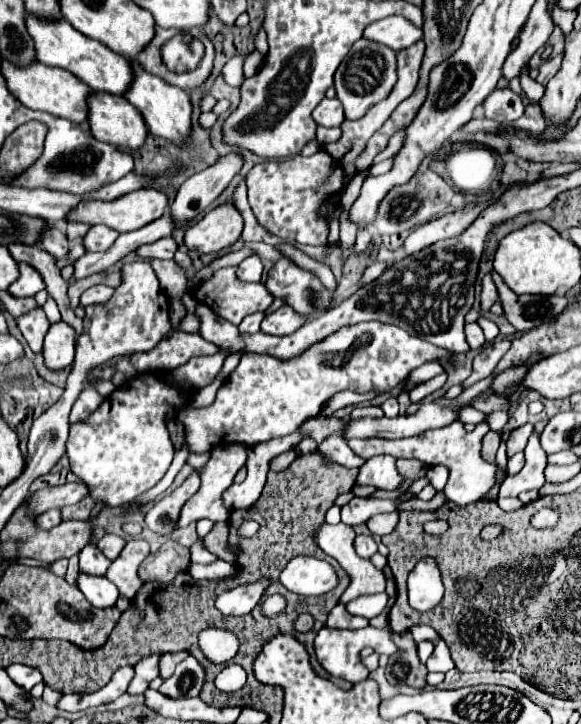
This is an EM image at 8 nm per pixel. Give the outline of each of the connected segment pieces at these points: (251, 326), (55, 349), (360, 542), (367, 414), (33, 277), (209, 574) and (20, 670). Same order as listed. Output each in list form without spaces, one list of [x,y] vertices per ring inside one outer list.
[[[255,312],[255,314],[249,314],[241,324],[239,324],[239,330],[243,334],[253,334],[253,332],[259,332],[259,324],[261,320],[265,318],[265,312]]]
[[[65,322],[53,324],[45,336],[43,346],[45,366],[49,370],[63,370],[73,364],[73,356],[75,356],[75,330]]]
[[[357,536],[355,538],[355,550],[361,558],[371,558],[377,552],[377,542],[373,540],[373,536]]]
[[[363,406],[363,408],[353,408],[351,412],[351,420],[359,420],[359,418],[381,418],[383,410],[379,406]]]
[[[19,264],[21,276],[17,280],[17,284],[11,284],[9,292],[17,298],[27,298],[27,296],[35,296],[39,290],[45,288],[39,272],[35,272],[35,268],[31,268],[29,264]]]
[[[215,560],[211,564],[191,564],[189,574],[195,580],[223,580],[223,578],[235,576],[237,568],[227,566],[227,562],[223,562],[223,560]]]
[[[11,664],[11,666],[7,668],[7,674],[9,674],[9,678],[11,678],[17,686],[21,686],[21,688],[25,688],[25,690],[31,690],[35,684],[43,682],[43,676],[41,676],[41,672],[39,672],[37,668],[23,666],[23,664]]]

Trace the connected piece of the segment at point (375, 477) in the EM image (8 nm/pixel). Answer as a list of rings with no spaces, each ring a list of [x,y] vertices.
[[[373,456],[359,470],[357,484],[371,484],[379,490],[397,492],[399,486],[403,484],[403,480],[405,478],[395,468],[393,456]]]

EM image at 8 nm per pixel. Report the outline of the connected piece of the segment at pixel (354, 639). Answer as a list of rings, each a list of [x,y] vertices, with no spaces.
[[[321,628],[317,638],[315,638],[315,654],[321,662],[321,666],[333,674],[333,676],[339,676],[339,678],[345,678],[353,684],[361,682],[367,678],[369,670],[361,664],[361,650],[365,646],[371,646],[375,652],[379,654],[387,654],[387,656],[393,656],[393,654],[401,654],[401,648],[397,648],[397,644],[393,644],[389,632],[385,630],[377,630],[377,628],[363,628],[363,630],[331,630],[331,628]]]

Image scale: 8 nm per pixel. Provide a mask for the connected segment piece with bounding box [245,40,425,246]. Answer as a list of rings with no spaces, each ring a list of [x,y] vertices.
[[[421,40],[421,42],[413,44],[411,48],[405,48],[397,54],[399,80],[397,80],[393,92],[389,94],[387,100],[375,104],[361,120],[353,120],[353,122],[345,120],[341,124],[343,136],[339,138],[339,142],[323,146],[317,154],[313,154],[309,158],[293,156],[293,158],[285,158],[285,160],[267,160],[267,162],[255,164],[251,168],[251,172],[245,178],[247,188],[249,188],[249,204],[253,208],[257,222],[269,234],[283,238],[283,240],[309,244],[309,246],[327,244],[329,228],[325,226],[325,220],[321,220],[317,216],[319,204],[323,202],[323,198],[345,190],[349,180],[355,176],[353,162],[359,156],[359,152],[365,148],[367,140],[373,136],[373,132],[377,132],[383,126],[383,122],[391,116],[391,112],[405,98],[409,98],[413,94],[413,90],[417,86],[417,78],[419,78],[417,74],[419,74],[423,52],[425,52],[425,42]]]

